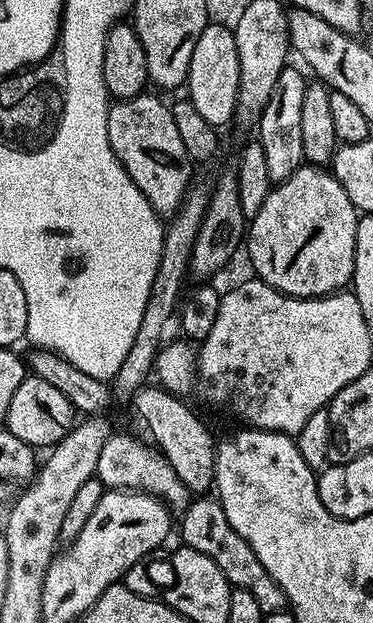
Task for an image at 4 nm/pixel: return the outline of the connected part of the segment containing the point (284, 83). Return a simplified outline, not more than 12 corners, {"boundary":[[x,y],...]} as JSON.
{"boundary":[[287,66],[255,125],[281,184],[305,160],[299,122],[307,76]]}

